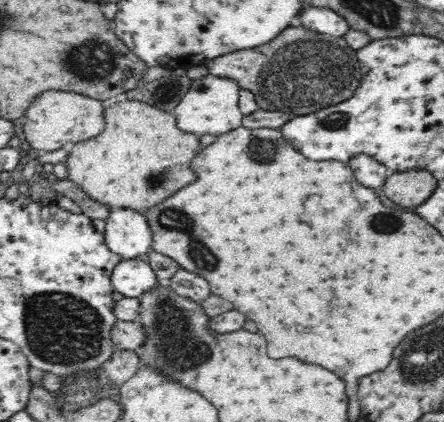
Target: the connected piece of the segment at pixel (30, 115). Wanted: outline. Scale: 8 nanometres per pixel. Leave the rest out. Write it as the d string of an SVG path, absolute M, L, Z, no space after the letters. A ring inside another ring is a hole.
M44 92L25 112L26 122L22 126L25 144L43 152L58 150L68 143L76 144L98 136L105 127L104 102L74 92Z

